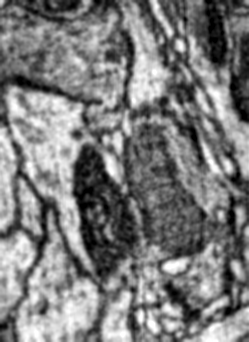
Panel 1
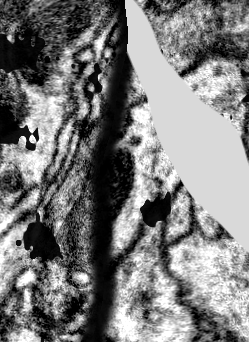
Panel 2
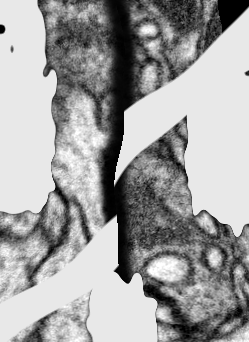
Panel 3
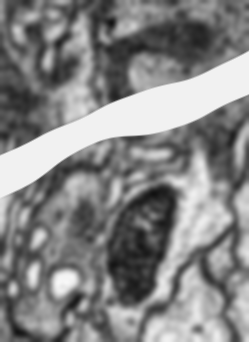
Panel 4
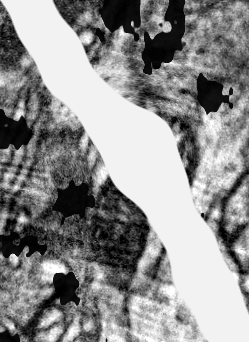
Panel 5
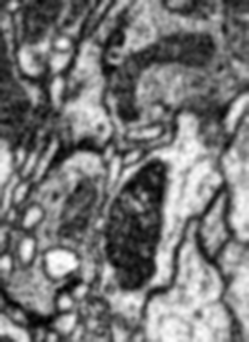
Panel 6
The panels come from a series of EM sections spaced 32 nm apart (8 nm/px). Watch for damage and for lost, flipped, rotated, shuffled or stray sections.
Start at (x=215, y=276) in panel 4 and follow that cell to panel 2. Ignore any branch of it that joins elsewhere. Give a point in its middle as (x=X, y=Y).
(x=180, y=213)

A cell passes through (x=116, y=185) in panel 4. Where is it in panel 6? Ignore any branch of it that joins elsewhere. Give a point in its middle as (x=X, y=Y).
(x=115, y=167)

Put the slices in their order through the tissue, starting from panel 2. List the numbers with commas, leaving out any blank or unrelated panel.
2, 1, 5, 3, 6, 4

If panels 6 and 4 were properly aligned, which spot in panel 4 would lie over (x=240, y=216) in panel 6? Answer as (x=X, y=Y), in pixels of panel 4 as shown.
(x=248, y=248)

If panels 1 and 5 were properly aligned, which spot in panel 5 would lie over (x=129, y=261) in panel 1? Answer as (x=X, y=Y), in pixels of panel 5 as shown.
(x=98, y=263)

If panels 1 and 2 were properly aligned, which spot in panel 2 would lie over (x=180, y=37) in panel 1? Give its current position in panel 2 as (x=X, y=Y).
(x=84, y=48)

